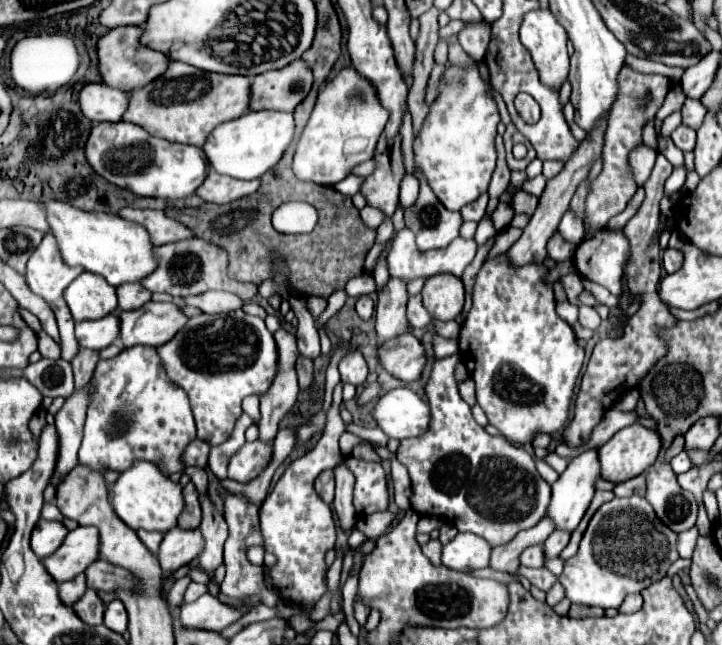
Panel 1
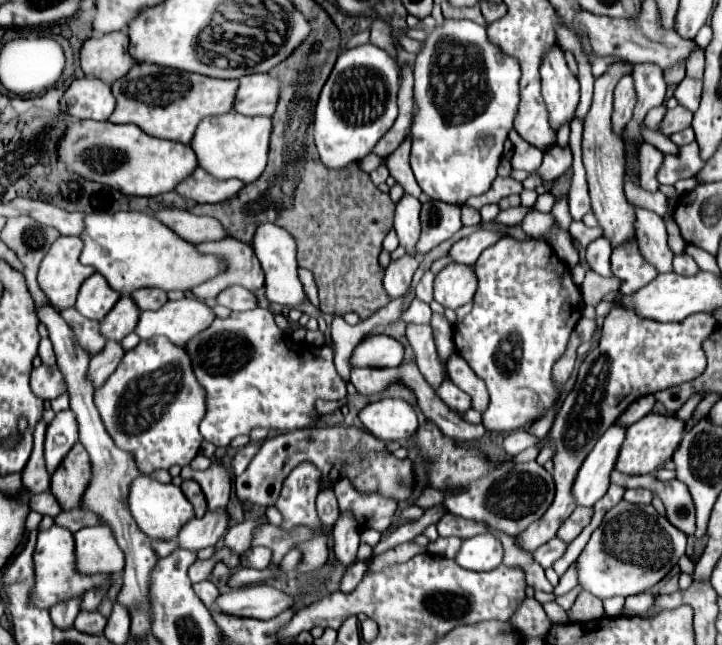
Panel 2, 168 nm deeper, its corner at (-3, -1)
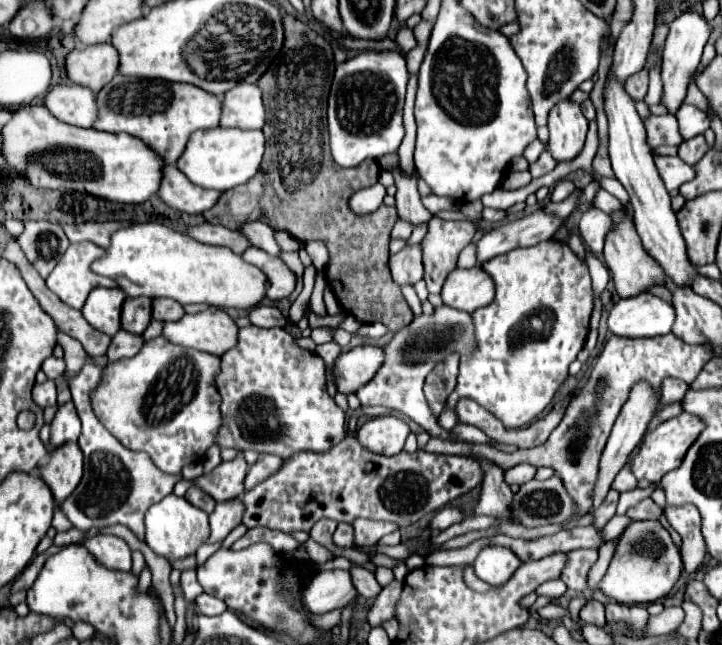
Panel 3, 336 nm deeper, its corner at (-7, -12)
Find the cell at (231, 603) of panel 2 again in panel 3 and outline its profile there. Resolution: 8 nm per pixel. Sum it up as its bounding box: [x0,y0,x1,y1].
[303,570,355,614]

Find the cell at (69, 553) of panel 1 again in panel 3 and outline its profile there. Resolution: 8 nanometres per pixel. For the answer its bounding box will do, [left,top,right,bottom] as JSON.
[83,534,131,572]

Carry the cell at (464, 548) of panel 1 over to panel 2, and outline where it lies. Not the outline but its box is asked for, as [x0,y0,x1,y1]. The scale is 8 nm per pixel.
[455,533,503,571]

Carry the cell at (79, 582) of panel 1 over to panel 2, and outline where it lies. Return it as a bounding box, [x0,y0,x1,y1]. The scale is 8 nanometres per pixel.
[51,597,79,629]

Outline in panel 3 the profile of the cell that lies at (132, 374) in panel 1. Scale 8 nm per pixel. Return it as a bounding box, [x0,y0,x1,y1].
[91,336,221,474]

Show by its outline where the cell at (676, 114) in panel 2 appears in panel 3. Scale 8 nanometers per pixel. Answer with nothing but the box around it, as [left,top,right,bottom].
[645,114,683,148]

